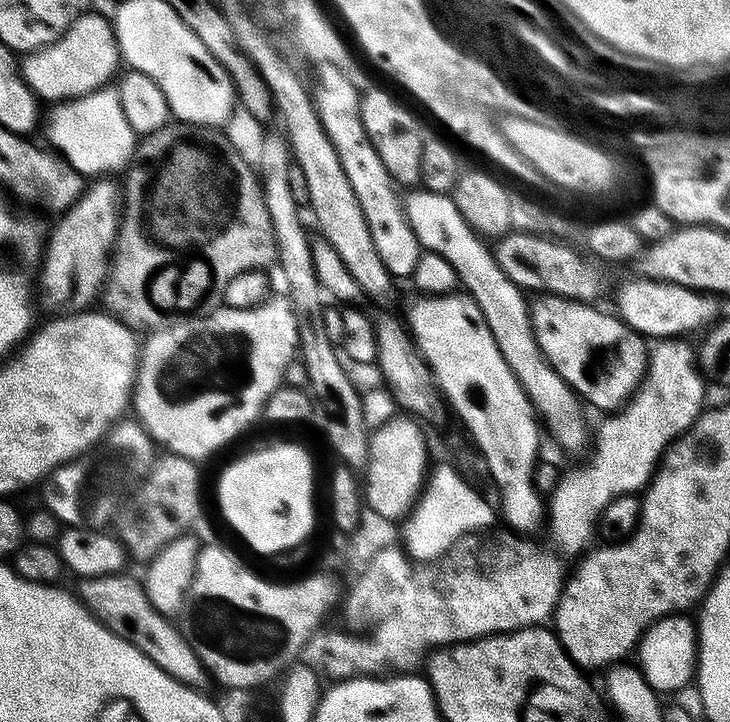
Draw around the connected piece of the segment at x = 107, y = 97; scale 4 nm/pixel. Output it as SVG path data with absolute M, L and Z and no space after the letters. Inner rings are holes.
M105 86L80 98L57 103L53 108L56 109L48 124L51 147L74 166L76 172L85 178L104 178L112 174L108 172L127 169L135 154L138 135L126 120L117 87Z

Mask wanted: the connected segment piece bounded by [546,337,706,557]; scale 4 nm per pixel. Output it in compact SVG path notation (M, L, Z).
M669 337L655 343L642 387L627 407L609 415L597 432L595 429L592 460L581 468L570 469L551 485L546 500L546 532L548 528L562 555L579 557L593 543L592 532L594 536L600 516L612 500L647 489L652 483L654 465L703 413L706 380L694 363L694 348L686 340Z

